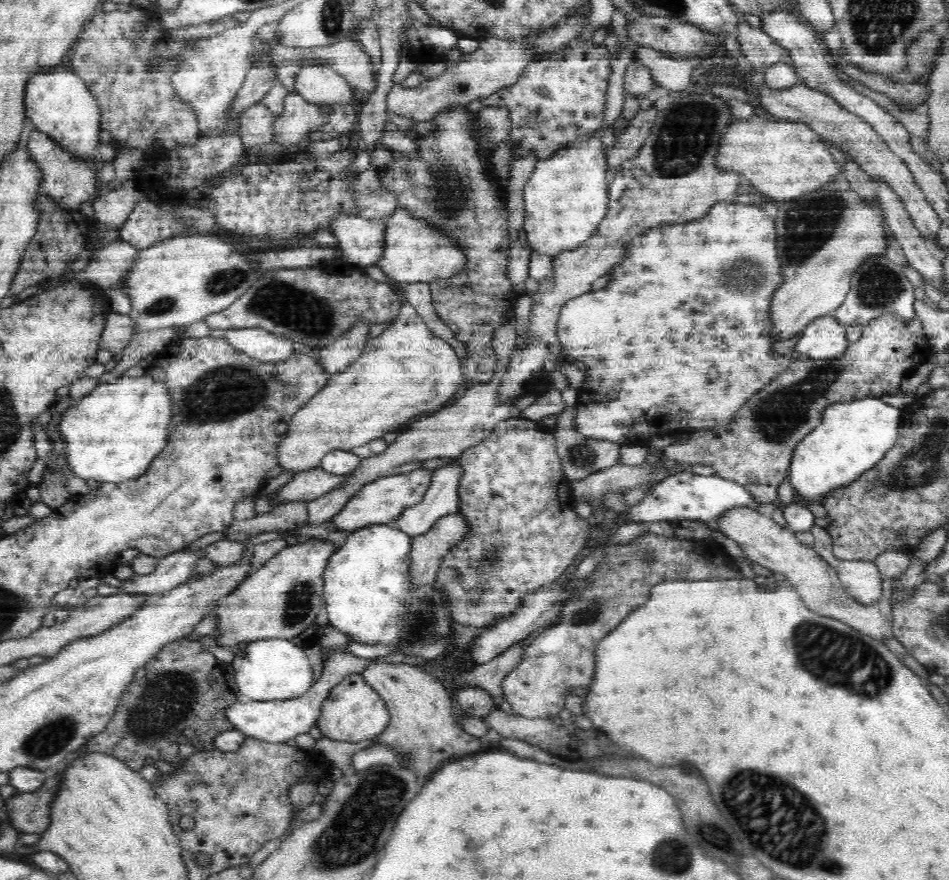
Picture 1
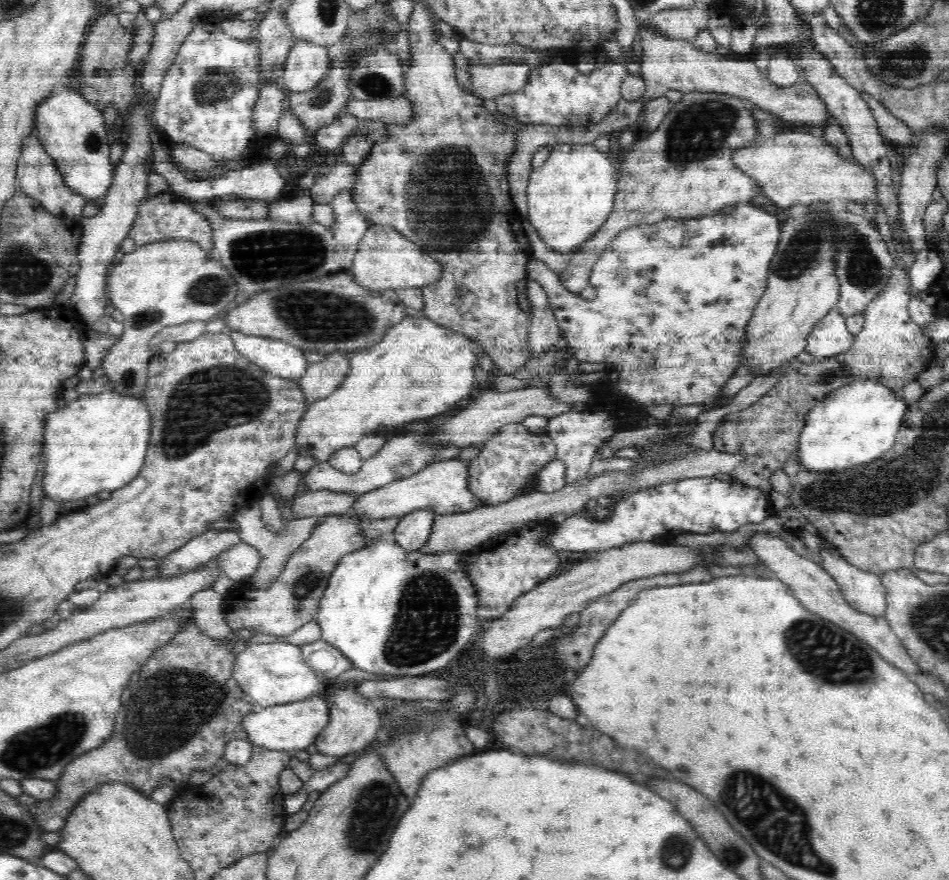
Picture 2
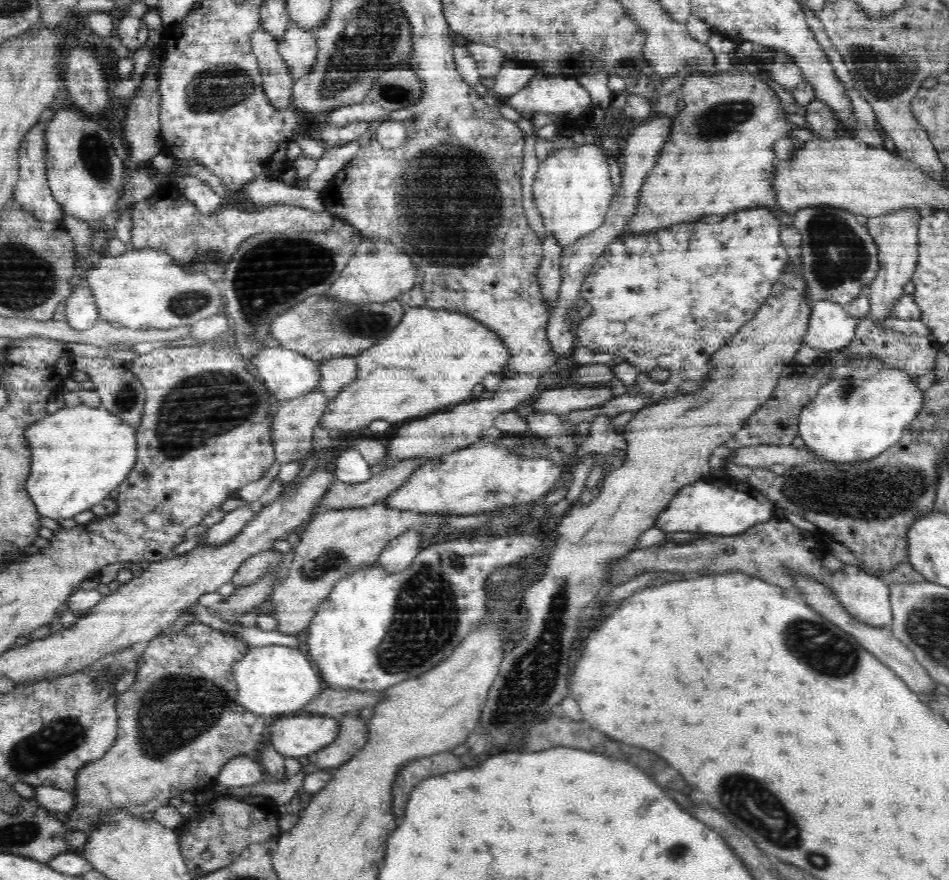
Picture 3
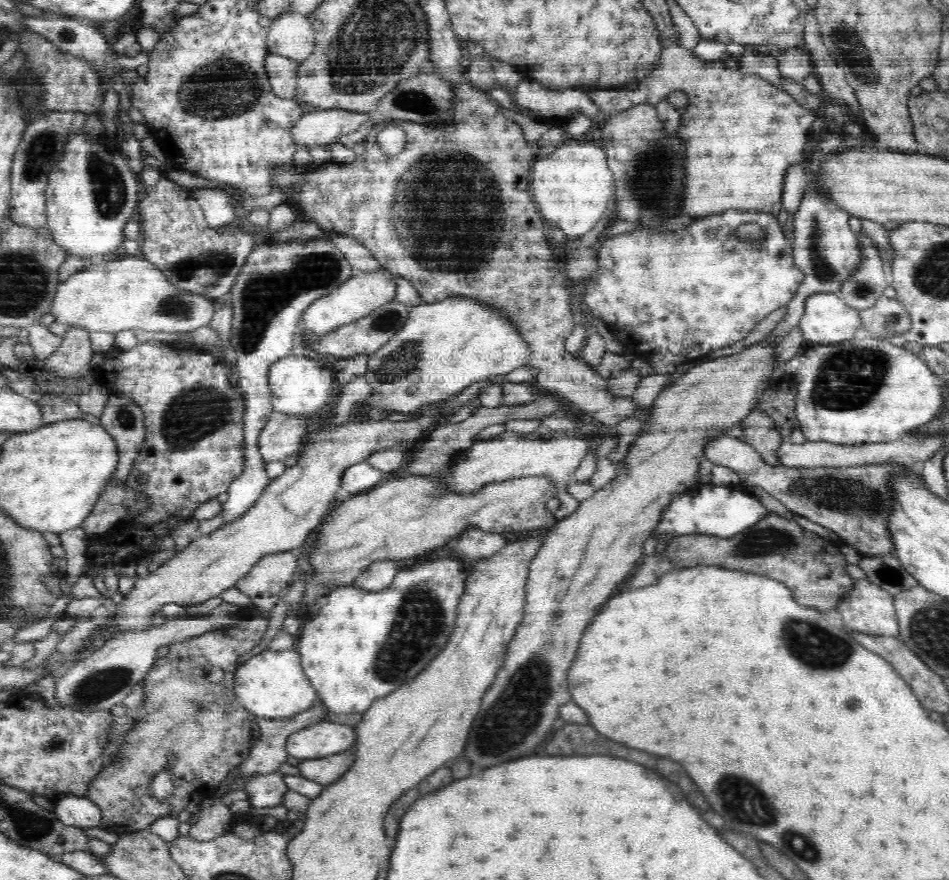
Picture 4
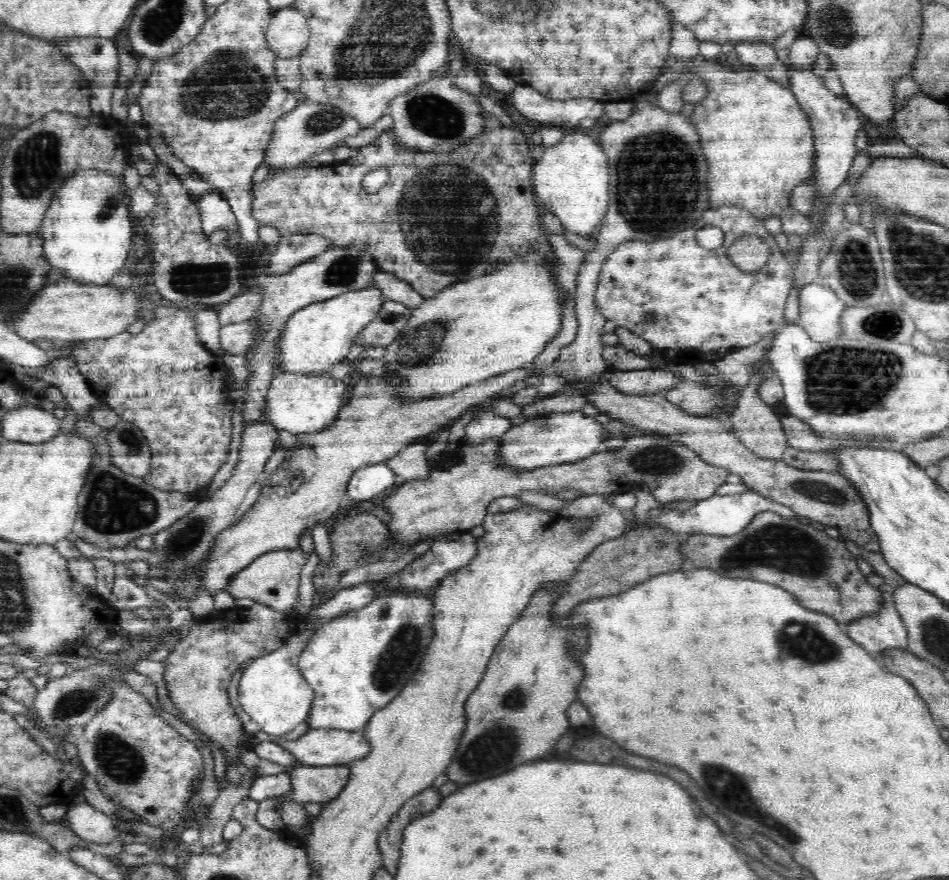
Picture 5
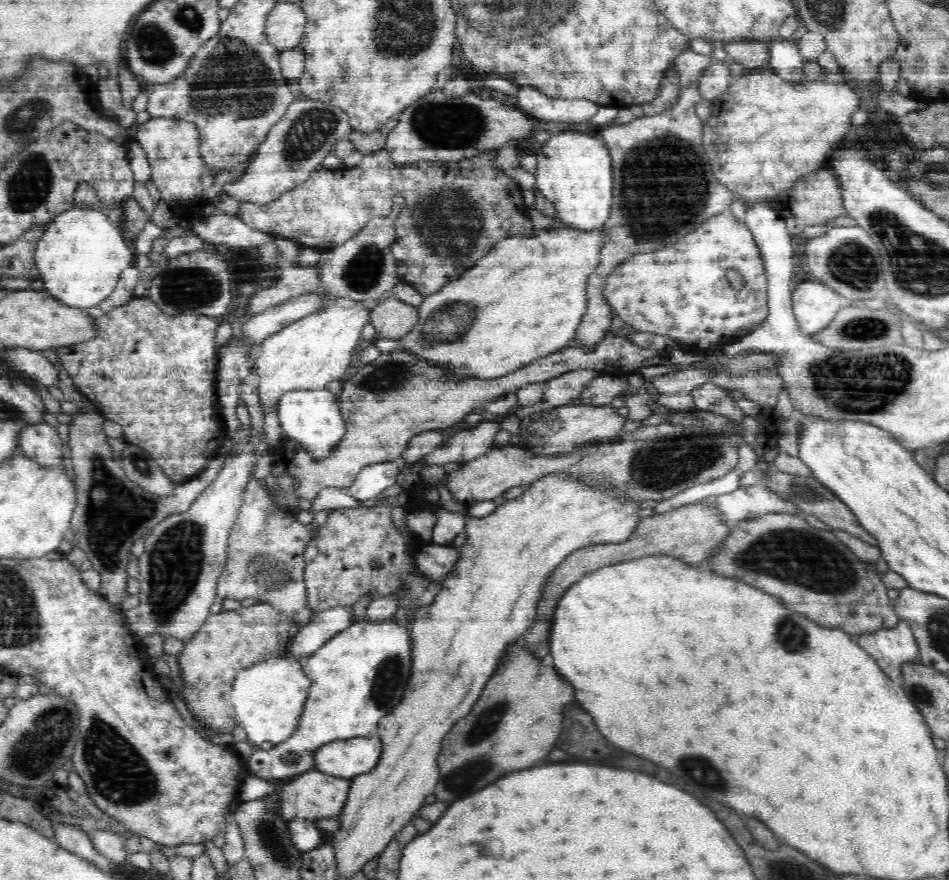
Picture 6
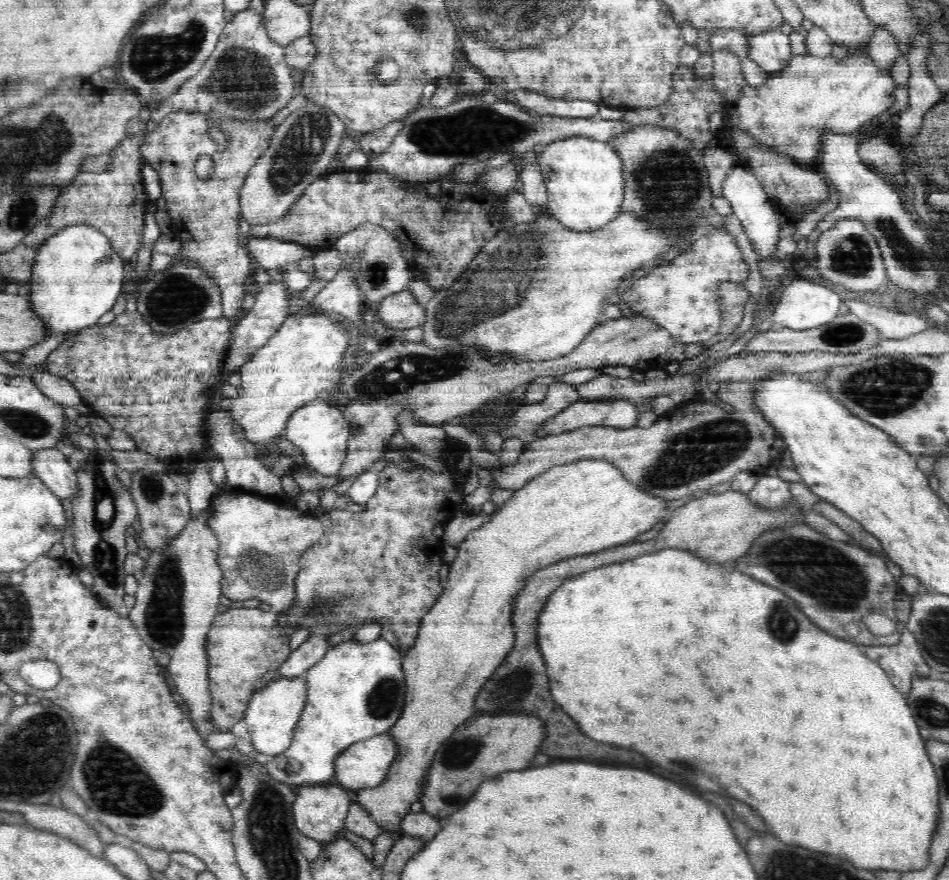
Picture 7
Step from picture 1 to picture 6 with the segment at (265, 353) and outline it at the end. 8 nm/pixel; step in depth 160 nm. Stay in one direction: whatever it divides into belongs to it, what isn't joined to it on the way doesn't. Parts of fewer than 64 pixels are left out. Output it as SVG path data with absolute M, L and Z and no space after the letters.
M294 388L290 392L284 392L278 398L276 412L282 430L287 438L296 439L315 460L326 458L332 449L336 448L346 432L346 423L341 415L339 404L336 404L336 396L325 388L306 389Z

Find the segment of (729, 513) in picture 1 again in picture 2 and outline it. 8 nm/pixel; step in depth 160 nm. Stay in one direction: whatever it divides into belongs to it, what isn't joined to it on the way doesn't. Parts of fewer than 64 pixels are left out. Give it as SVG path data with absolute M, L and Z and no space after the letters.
M756 534L752 540L752 551L762 561L762 563L772 570L777 579L779 579L786 587L788 587L792 594L815 615L821 616L840 628L851 632L860 640L869 644L876 652L880 653L882 657L889 661L890 664L896 665L902 672L905 672L912 679L913 675L921 672L918 663L910 658L907 654L906 648L902 646L900 639L896 636L893 628L889 625L889 621L884 616L870 616L869 613L858 612L842 596L841 588L838 587L838 582L834 581L833 576L826 569L814 564L808 558L798 556L796 552L792 552L792 548L786 546L786 542L782 542L780 538L774 536L764 536L764 534Z

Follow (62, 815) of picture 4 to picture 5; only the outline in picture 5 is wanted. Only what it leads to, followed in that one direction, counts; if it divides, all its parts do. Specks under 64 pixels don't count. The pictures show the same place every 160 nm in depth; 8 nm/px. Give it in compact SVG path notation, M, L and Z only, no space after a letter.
M87 802L74 806L69 804L65 819L78 836L98 844L110 844L120 834L114 820Z

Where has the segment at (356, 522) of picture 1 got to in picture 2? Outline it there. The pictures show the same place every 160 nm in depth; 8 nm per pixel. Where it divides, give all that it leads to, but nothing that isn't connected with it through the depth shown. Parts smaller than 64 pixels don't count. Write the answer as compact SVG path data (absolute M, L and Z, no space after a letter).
M458 457L431 463L410 477L390 481L371 492L358 495L358 500L352 506L352 511L354 511L352 516L358 520L370 522L392 517L402 518L412 512L425 509L430 509L434 515L452 515L483 507L484 504L478 498L474 498L474 494L470 494L466 480L466 462Z

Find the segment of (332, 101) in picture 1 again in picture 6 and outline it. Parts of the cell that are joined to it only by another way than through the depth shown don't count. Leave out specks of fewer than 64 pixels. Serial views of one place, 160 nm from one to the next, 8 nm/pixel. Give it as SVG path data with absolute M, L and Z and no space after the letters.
M277 3L266 21L266 37L280 51L300 47L307 18L300 4Z

